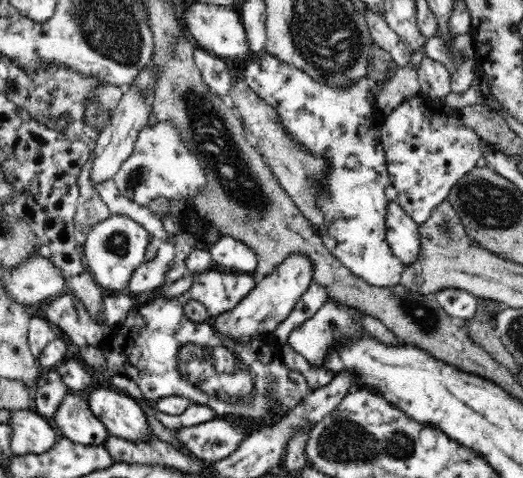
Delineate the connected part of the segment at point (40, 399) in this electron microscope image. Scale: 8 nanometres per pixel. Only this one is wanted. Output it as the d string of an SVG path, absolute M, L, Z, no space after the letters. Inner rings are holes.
M43 370L37 378L36 389L32 395L33 409L46 419L52 419L63 396L68 393L69 388L56 370Z

